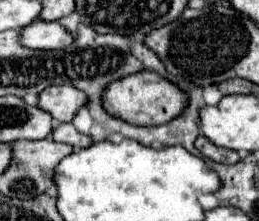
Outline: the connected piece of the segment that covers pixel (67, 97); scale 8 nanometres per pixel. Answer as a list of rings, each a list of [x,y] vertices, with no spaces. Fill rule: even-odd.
[[[50,86],[40,94],[38,106],[50,112],[56,122],[72,122],[80,108],[88,104],[88,96],[74,86]]]

